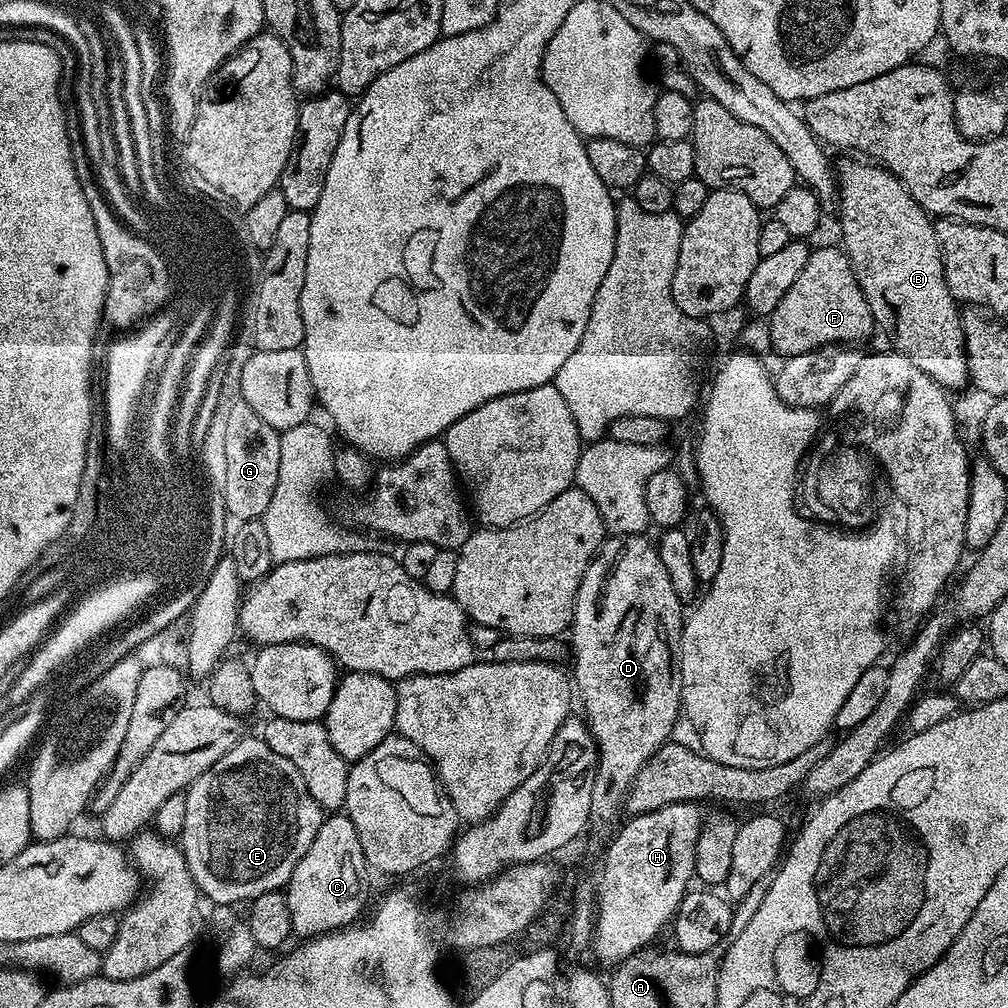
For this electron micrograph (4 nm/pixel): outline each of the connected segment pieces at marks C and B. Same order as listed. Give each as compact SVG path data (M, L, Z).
M347 814L325 815L318 834L314 834L314 842L310 842L310 850L302 854L286 885L293 933L297 937L300 935L300 938L311 938L355 925L361 919L360 911L368 900L368 876L370 869L362 854L362 842L358 842L358 830L354 830L354 822L350 822Z
M848 160L844 165L838 168L838 205L840 204L840 232L844 235L843 251L848 253L848 261L852 263L854 274L860 283L860 289L864 291L864 297L868 300L868 305L872 311L872 319L886 335L892 339L891 347L895 351L901 352L906 358L910 358L910 362L914 362L914 366L918 366L918 370L922 370L926 374L930 374L930 378L934 378L934 382L938 382L940 387L945 390L953 390L952 388L960 388L963 384L969 383L968 372L968 355L964 349L964 321L962 319L961 305L950 294L950 286L946 286L946 278L944 277L944 263L942 262L942 250L938 242L938 234L933 217L920 205L914 202L914 198L906 190L906 186L902 183L894 173L889 172L886 168L881 168L872 162L860 160Z

